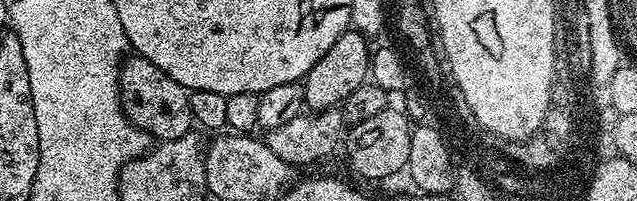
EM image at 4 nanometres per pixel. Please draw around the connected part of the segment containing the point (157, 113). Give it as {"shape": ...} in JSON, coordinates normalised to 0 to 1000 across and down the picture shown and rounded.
{"shape":[[[199,274],[185,368],[185,443],[192,473],[195,567],[243,701],[300,672],[305,572],[298,562],[298,458],[264,388],[251,328],[239,328],[239,308],[224,279]]]}

